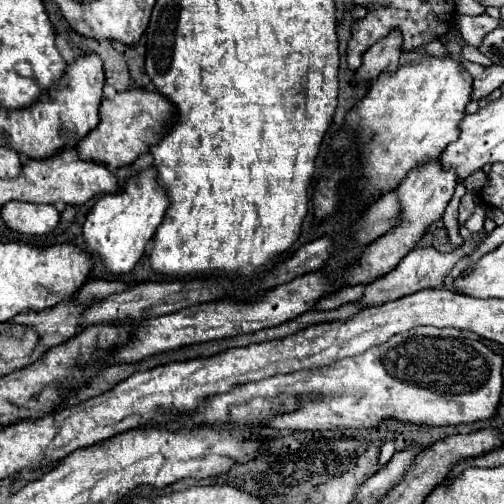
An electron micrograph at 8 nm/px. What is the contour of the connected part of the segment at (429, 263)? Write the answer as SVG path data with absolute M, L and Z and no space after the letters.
M480 232L480 234L476 234L474 238L464 240L462 246L458 246L458 248L454 248L452 252L446 252L446 254L442 254L442 252L438 252L438 250L434 250L434 248L414 248L390 274L382 276L382 278L378 278L378 280L374 280L374 282L370 282L370 284L366 284L364 294L362 294L360 300L356 300L356 304L360 304L362 308L382 306L382 304L386 304L386 302L404 298L404 296L408 296L408 294L416 294L416 292L426 290L426 288L440 288L440 286L444 286L444 280L446 280L448 272L454 268L454 264L456 264L460 258L472 254L472 252L480 246L480 242L482 242L486 236L488 236L486 232Z

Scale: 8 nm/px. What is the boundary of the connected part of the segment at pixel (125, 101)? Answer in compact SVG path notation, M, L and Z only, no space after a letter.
M124 90L110 100L100 104L100 124L80 140L76 146L82 160L92 160L108 170L118 170L122 166L132 166L140 154L146 154L150 146L164 138L166 126L174 120L172 104L158 92L148 90Z

